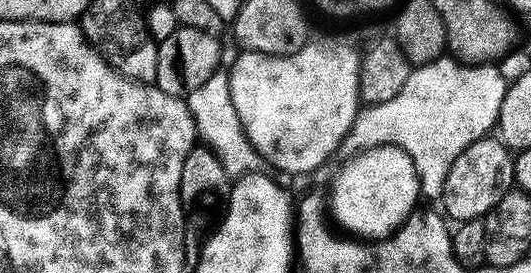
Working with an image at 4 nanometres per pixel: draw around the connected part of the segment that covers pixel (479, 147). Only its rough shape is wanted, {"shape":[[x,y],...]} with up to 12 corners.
{"shape":[[498,137],[469,144],[443,185],[442,213],[482,220],[515,185]]}

